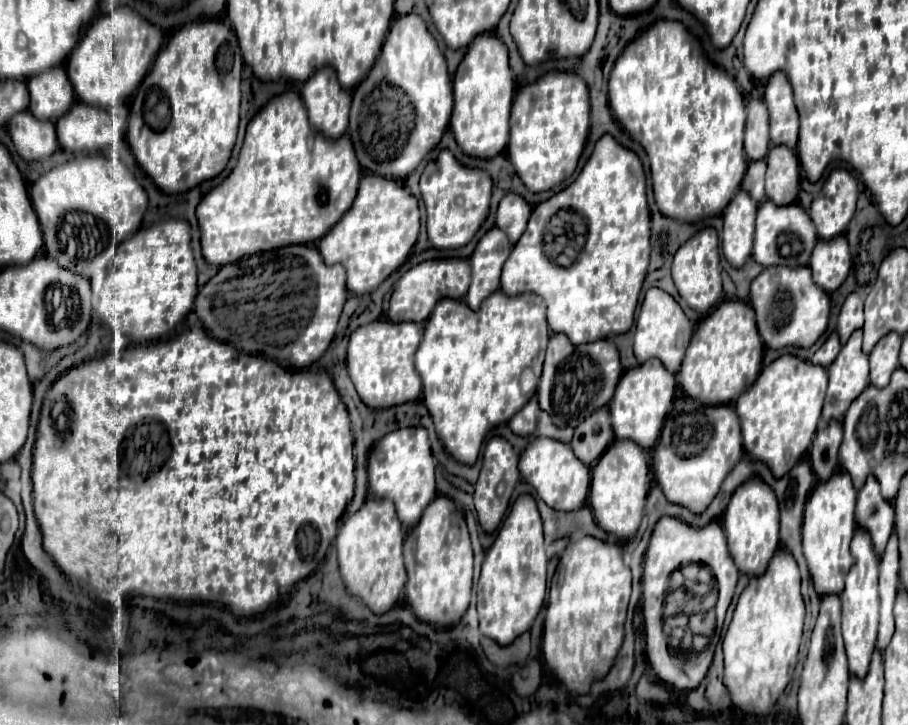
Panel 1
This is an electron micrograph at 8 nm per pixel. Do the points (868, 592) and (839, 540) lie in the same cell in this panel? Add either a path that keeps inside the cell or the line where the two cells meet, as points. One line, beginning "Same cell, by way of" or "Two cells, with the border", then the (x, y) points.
Two cells, with the border (839, 595), (844, 591), (846, 576), (850, 568), (852, 568), (852, 564), (854, 564), (854, 557), (850, 552), (850, 546), (857, 527)

